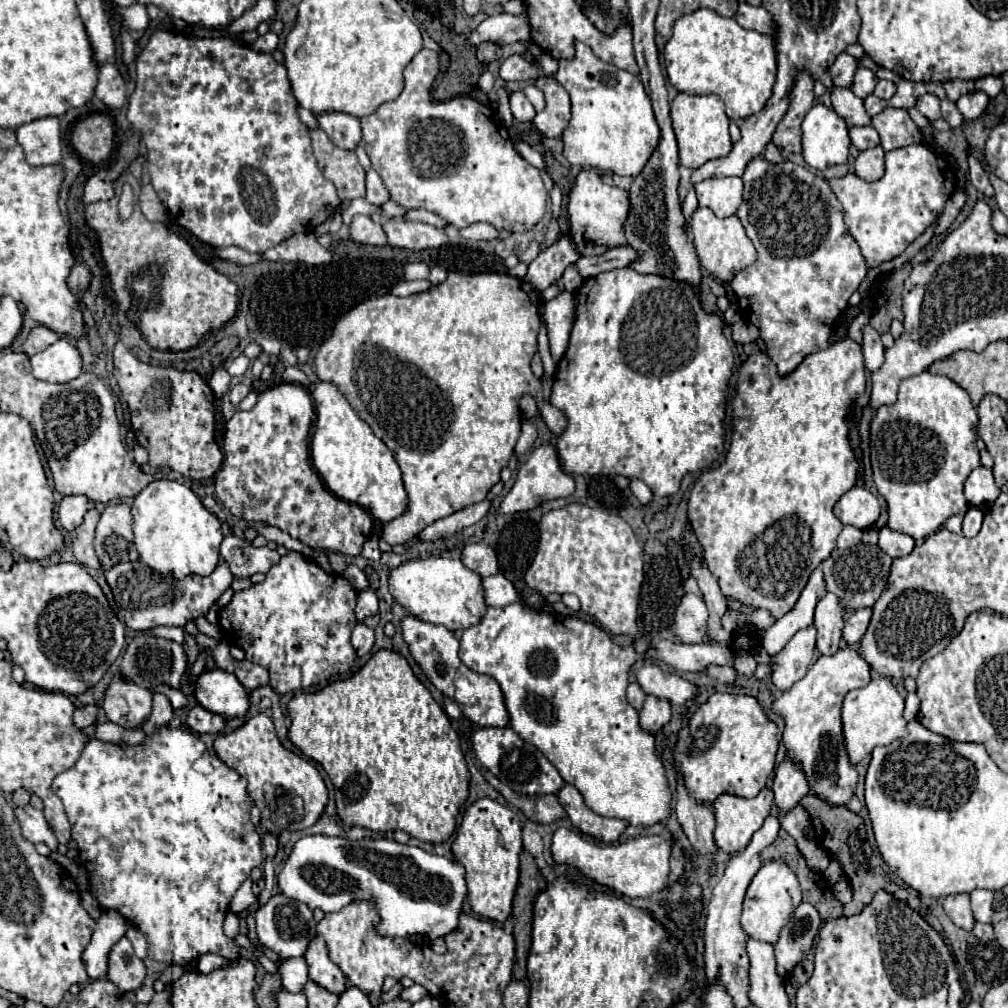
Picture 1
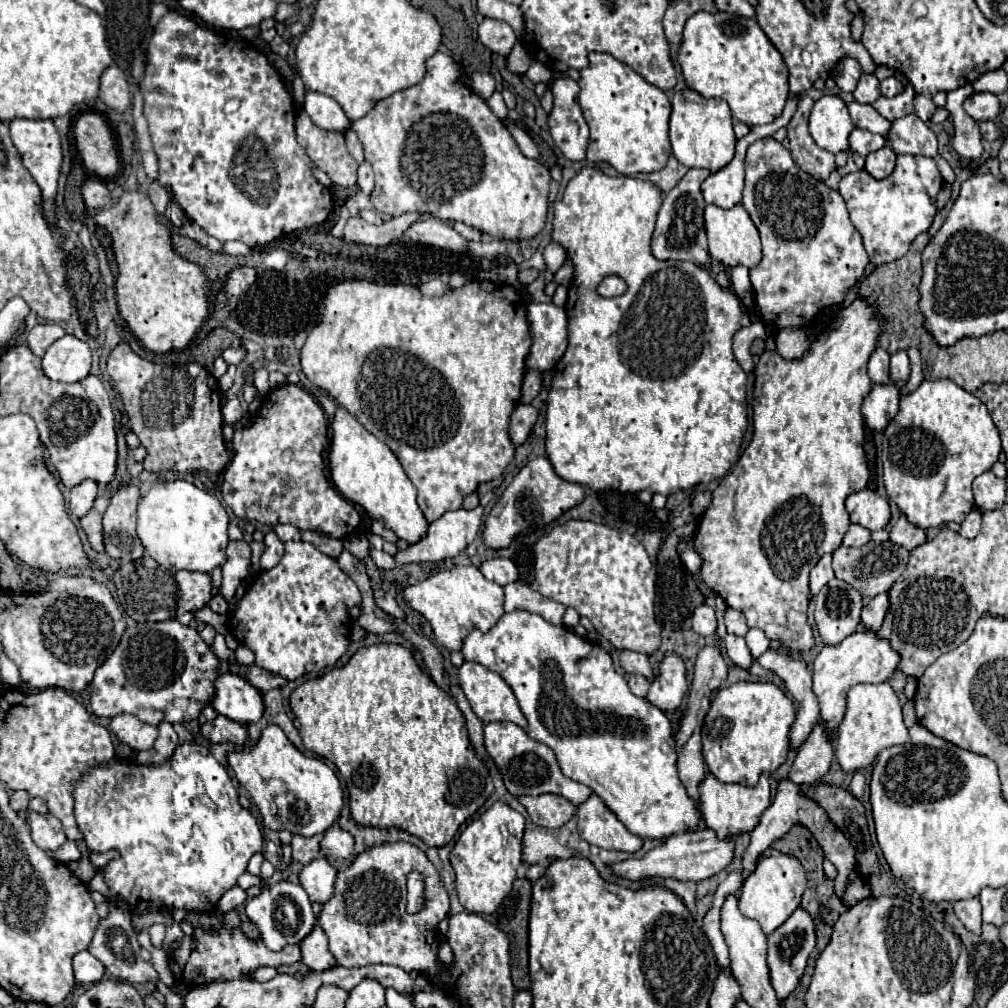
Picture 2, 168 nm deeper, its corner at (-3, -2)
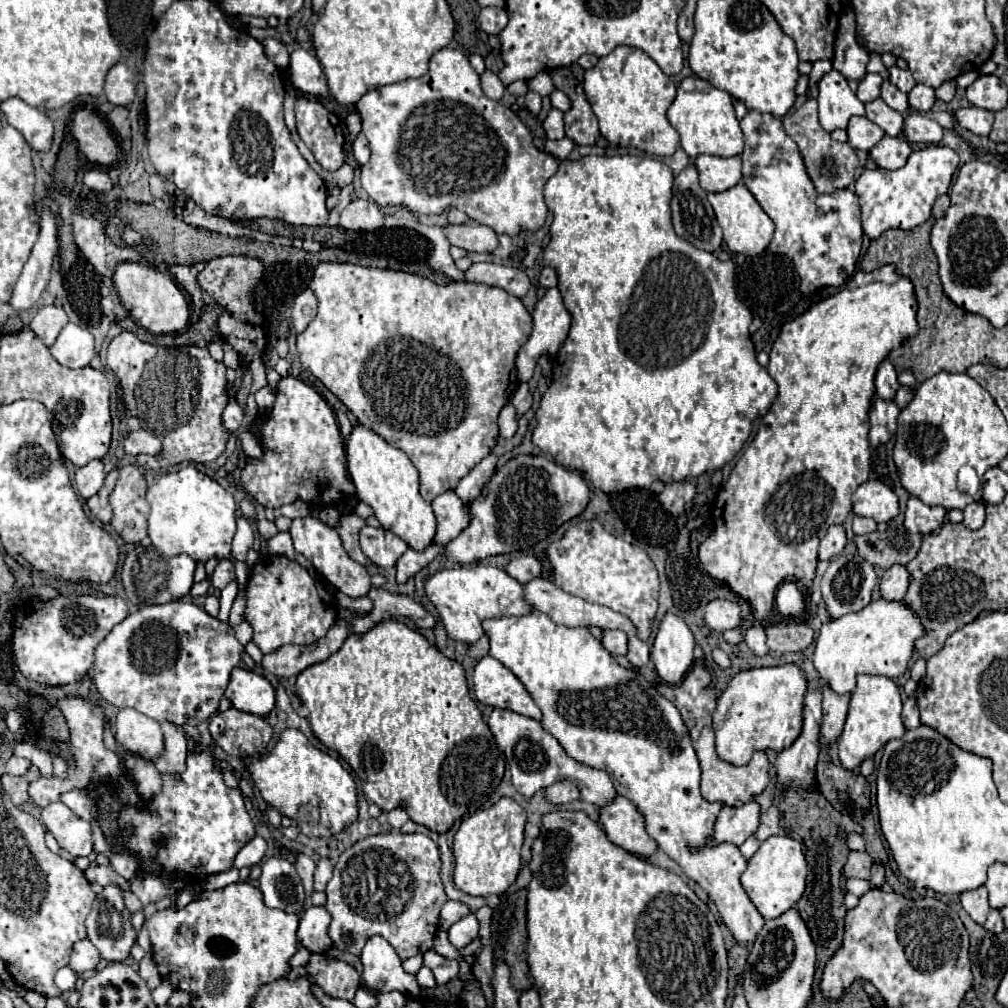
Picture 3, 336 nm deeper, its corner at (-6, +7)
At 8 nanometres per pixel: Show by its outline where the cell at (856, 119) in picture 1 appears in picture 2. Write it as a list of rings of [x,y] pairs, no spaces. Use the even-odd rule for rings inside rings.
[[[851,102],[849,112],[851,112],[851,120],[857,128],[863,128],[863,130],[869,130],[869,132],[875,132],[875,134],[881,134],[887,138],[887,132],[891,130],[891,122],[885,120],[873,106]]]

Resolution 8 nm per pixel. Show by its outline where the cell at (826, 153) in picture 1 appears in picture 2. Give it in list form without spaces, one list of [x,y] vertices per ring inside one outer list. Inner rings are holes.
[[[821,96],[809,116],[809,132],[817,146],[829,150],[833,154],[841,150],[849,150],[849,132],[853,130],[853,122],[847,112],[847,104],[841,96]]]

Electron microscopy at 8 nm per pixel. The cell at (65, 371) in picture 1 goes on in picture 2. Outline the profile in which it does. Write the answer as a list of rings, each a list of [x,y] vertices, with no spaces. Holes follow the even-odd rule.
[[[65,334],[43,356],[43,370],[57,382],[79,382],[91,370],[91,350],[87,342]]]

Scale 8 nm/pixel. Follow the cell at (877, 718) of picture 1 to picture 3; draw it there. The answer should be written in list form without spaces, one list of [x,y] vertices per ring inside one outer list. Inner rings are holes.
[[[858,675],[858,687],[850,695],[850,707],[842,737],[838,739],[840,763],[846,769],[856,769],[864,759],[874,757],[874,753],[884,747],[890,739],[900,739],[904,735],[902,723],[902,697],[898,685],[882,675]]]

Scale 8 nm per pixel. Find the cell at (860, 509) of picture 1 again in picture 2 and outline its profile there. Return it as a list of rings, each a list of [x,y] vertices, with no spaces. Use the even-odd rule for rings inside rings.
[[[861,490],[847,498],[845,502],[847,512],[851,516],[851,522],[865,526],[867,530],[881,530],[891,520],[889,502],[875,494],[873,490]]]

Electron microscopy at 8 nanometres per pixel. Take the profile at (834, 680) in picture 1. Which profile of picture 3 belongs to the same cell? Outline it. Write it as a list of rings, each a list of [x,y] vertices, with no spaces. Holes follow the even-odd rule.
[[[876,597],[862,611],[822,625],[816,639],[814,667],[834,693],[850,695],[856,687],[856,675],[860,673],[884,677],[904,675],[914,651],[914,641],[922,635],[924,631],[918,617],[902,601],[886,603],[884,599]]]

